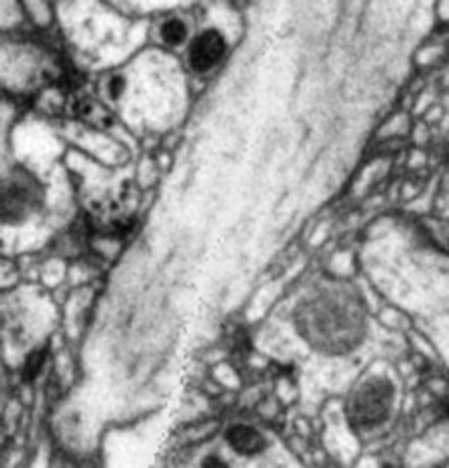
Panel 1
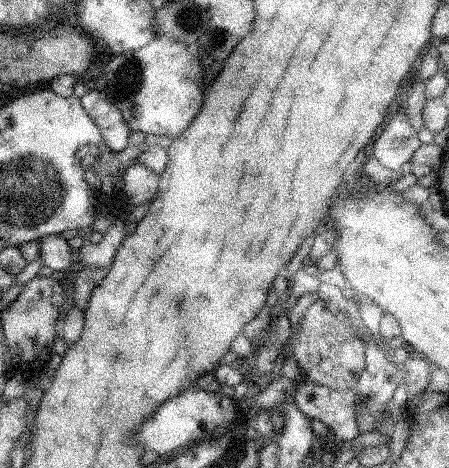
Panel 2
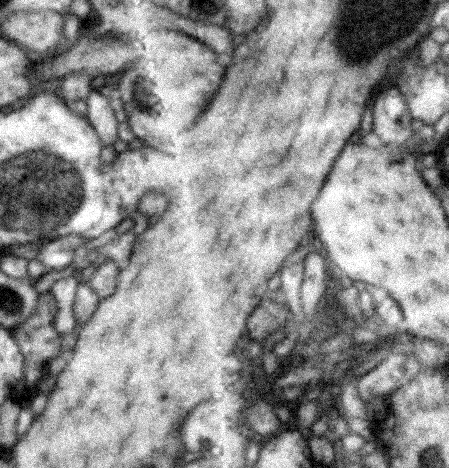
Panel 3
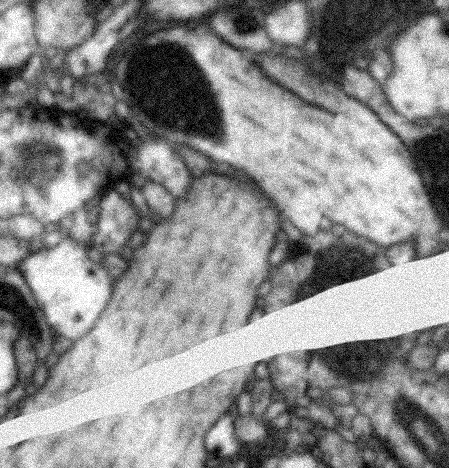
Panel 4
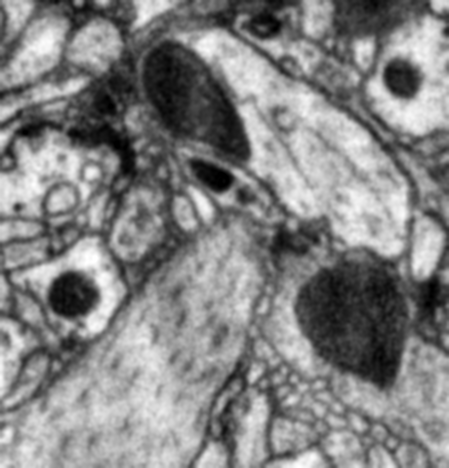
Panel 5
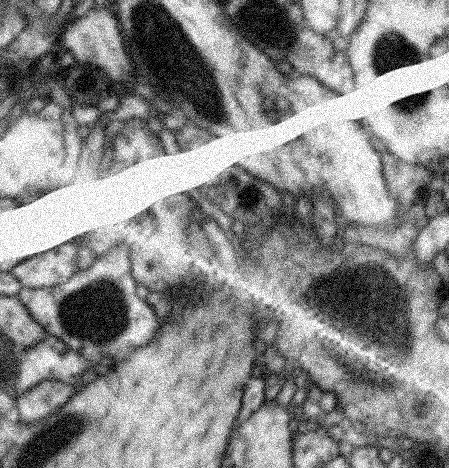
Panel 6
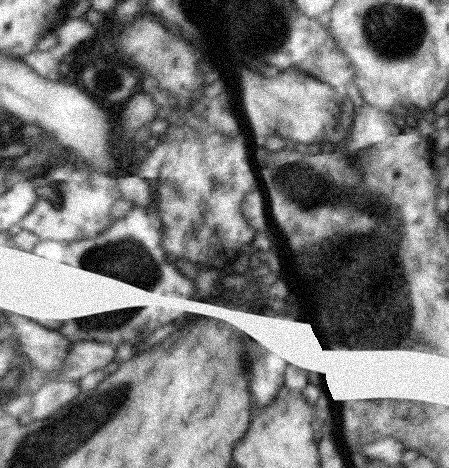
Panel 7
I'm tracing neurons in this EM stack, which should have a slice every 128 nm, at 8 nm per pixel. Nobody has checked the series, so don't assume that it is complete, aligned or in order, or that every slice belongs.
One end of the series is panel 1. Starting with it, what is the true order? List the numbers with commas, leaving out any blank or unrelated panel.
1, 2, 3, 4, 5, 6, 7

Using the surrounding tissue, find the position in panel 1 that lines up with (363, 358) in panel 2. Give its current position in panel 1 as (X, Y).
(366, 350)

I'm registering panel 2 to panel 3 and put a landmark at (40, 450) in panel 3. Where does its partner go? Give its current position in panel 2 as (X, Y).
(38, 441)

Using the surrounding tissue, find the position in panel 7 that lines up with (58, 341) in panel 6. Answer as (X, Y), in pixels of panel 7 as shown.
(65, 343)

